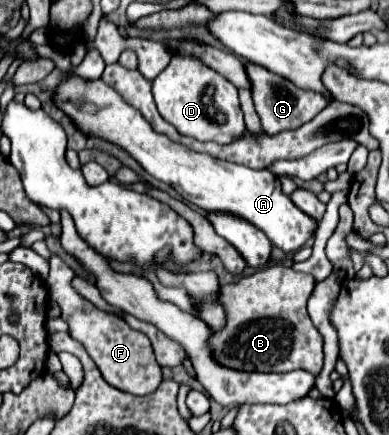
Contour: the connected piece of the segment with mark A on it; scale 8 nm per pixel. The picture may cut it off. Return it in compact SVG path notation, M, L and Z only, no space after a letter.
M67 72L67 78L63 78L53 92L53 102L73 120L77 130L81 130L85 136L95 136L119 146L133 160L137 160L147 174L175 188L175 192L191 204L207 212L233 212L249 220L253 226L265 232L273 246L285 252L299 250L317 230L317 222L309 220L309 216L295 208L291 198L281 192L279 178L269 170L251 170L171 142L167 136L155 132L141 116L141 112L125 104L123 96L107 86L101 78L85 80L75 72Z

